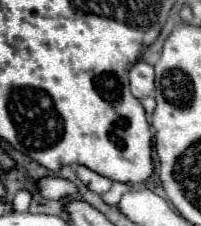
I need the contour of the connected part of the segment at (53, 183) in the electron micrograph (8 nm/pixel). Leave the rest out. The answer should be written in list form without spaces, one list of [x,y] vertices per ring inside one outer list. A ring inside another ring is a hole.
[[[44,176],[36,182],[36,188],[46,200],[64,200],[78,194],[76,184],[62,176]]]

